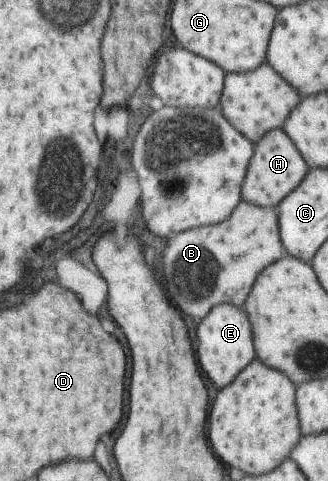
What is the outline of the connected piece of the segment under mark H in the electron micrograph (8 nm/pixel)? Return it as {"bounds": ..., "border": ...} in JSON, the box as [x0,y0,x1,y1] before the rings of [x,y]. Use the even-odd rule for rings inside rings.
{"bounds":[242,129,311,209],"border":[[[281,129],[269,131],[257,144],[251,164],[247,168],[245,182],[242,184],[242,200],[259,207],[269,206],[277,209],[282,200],[303,182],[311,168],[299,154],[293,141]]]}

